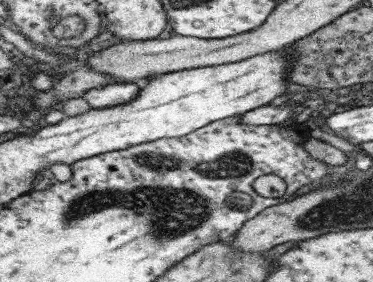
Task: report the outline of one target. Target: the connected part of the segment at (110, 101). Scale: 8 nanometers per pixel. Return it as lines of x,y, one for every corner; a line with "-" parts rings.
118,82
92,89
84,95
83,99
86,99
94,109
116,107
116,105
124,105
132,101
138,95
138,91
140,91
138,83

